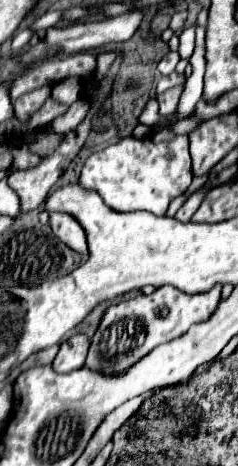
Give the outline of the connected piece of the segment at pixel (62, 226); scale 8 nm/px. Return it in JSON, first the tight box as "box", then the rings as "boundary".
{"box":[51,212,89,256],"boundary":[[[53,212],[51,214],[51,230],[53,230],[53,234],[57,234],[57,238],[61,238],[61,242],[65,242],[75,252],[79,252],[83,256],[89,254],[87,234],[73,216],[69,216],[65,212]]]}

